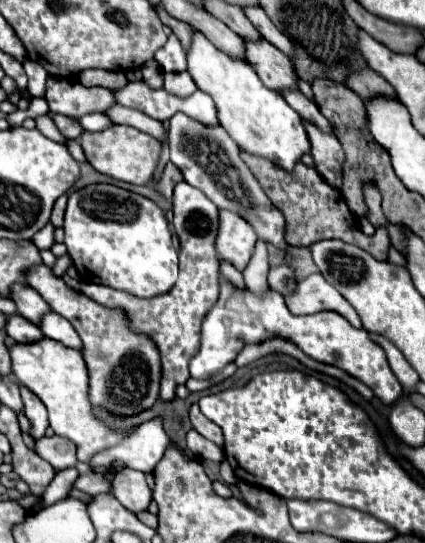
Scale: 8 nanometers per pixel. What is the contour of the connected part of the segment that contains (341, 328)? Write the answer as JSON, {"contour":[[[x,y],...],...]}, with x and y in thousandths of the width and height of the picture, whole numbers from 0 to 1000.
{"contour":[[[522,516],[518,523],[518,549],[508,564],[485,578],[475,593],[471,648],[447,663],[447,692],[485,700],[522,685],[527,674],[560,656],[574,634],[616,630],[635,619],[682,622],[739,663],[814,681],[833,696],[866,707],[904,744],[922,744],[946,726],[946,711],[913,674],[904,641],[871,622],[871,611],[861,604],[833,604],[824,600],[824,593],[814,593],[814,586],[776,571],[734,582],[687,582],[654,538],[631,534],[621,549],[607,549],[584,534],[574,538],[551,530],[532,516]]]}

